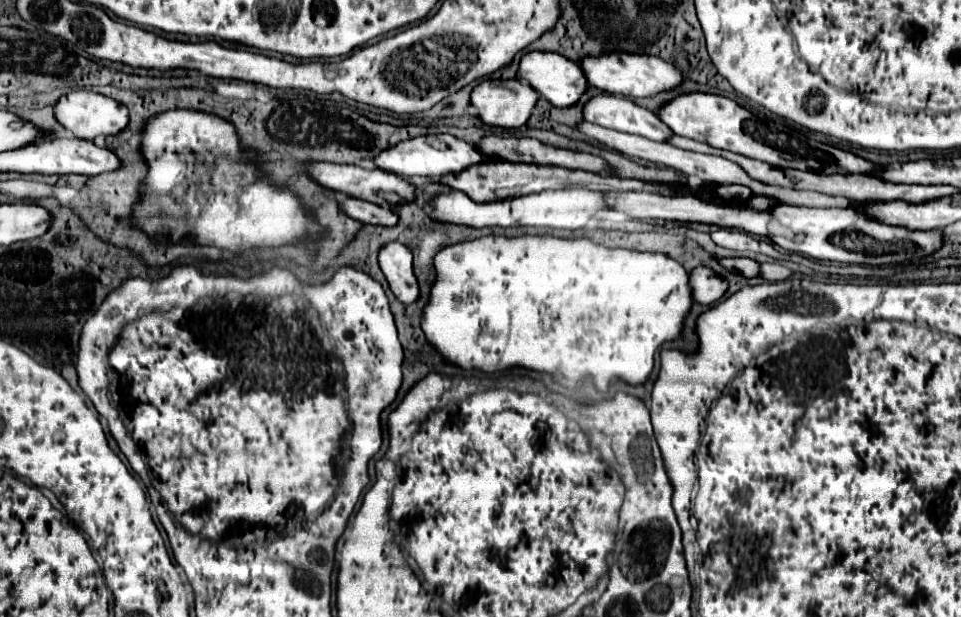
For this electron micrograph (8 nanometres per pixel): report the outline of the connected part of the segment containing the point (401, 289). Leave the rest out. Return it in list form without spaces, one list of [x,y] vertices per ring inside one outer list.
[[[389,243],[379,253],[379,267],[385,273],[393,295],[401,303],[415,303],[419,299],[419,285],[411,271],[411,251],[403,243]]]

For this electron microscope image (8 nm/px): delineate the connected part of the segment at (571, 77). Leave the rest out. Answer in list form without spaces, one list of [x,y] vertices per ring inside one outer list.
[[[551,51],[525,53],[519,61],[517,77],[521,81],[527,81],[541,97],[545,97],[549,103],[553,103],[557,107],[569,107],[569,105],[577,103],[579,97],[587,89],[587,79],[583,77],[583,71],[579,69],[579,65],[567,57],[563,57],[559,53],[551,53]]]

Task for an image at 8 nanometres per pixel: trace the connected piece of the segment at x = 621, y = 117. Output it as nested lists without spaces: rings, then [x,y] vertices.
[[[601,93],[591,97],[583,105],[583,119],[607,129],[643,135],[653,141],[667,141],[671,135],[669,127],[665,127],[653,111],[639,107],[621,95]]]

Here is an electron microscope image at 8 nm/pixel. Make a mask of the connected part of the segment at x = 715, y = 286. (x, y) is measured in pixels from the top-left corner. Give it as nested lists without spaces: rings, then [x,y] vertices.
[[[695,267],[689,273],[689,285],[691,285],[693,301],[703,305],[717,303],[727,289],[727,281],[709,267]]]

